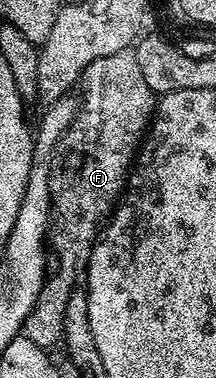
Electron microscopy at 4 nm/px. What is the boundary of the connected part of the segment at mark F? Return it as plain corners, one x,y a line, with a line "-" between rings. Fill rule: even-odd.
131,50
109,54
105,58
89,62
89,66
83,72
82,88
83,96
81,95
78,101
78,112
63,137
57,142
55,157
49,170
53,248
54,251
55,248
59,251
59,273
55,277
52,275
49,282
44,283
39,301
25,325
25,339
33,342
33,346
44,350
51,350
54,344
56,347
63,343
65,306
69,306
69,298
84,283
91,249
99,239
105,221
114,213
117,201
125,191
128,175
154,117
157,103
157,94
149,90
141,70
137,67
134,51

